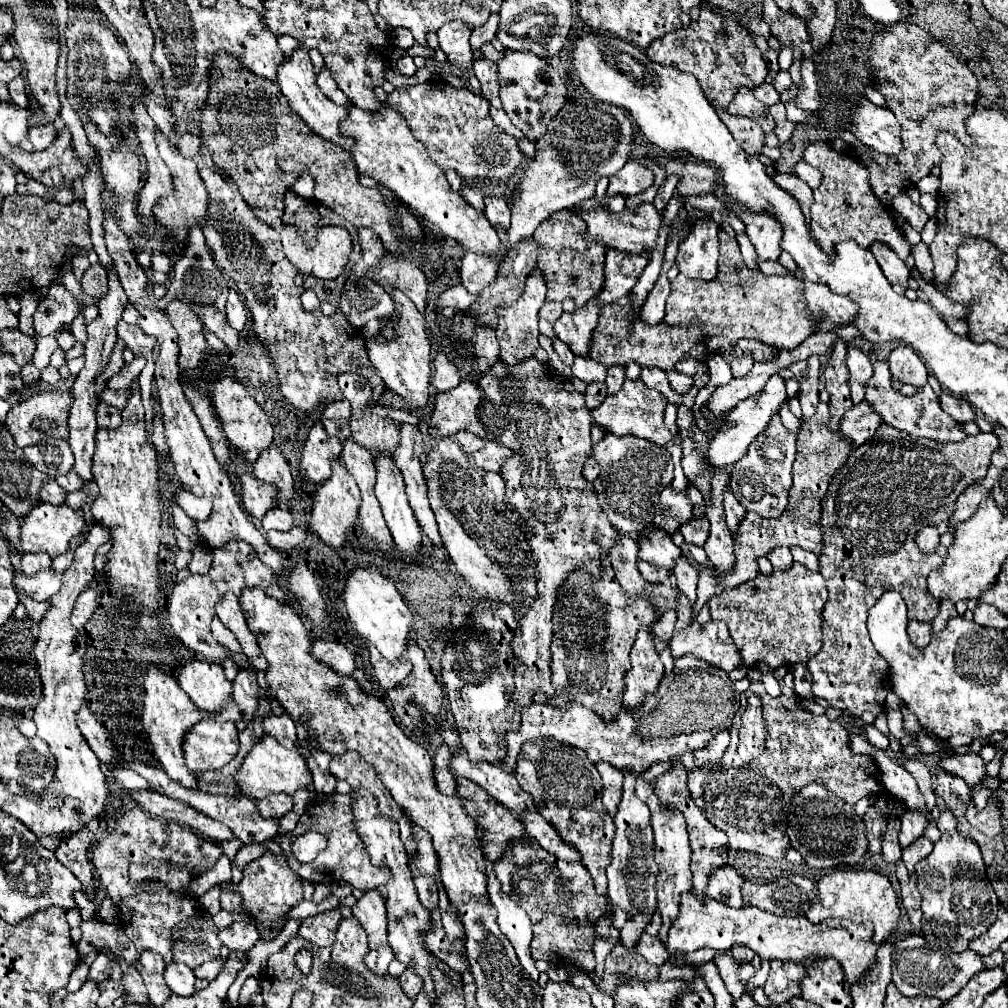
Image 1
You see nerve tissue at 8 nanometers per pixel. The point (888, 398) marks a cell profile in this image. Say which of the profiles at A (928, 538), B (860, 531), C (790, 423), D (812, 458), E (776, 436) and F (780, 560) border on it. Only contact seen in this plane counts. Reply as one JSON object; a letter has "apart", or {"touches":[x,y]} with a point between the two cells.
{"A":"apart","B":{"touches":[923,437]},"C":"apart","D":"apart","E":"apart","F":"apart"}

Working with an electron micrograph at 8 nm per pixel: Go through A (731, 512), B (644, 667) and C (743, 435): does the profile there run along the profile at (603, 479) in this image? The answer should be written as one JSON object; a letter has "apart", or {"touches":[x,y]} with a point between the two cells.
{"A":"apart","B":"apart","C":"apart"}

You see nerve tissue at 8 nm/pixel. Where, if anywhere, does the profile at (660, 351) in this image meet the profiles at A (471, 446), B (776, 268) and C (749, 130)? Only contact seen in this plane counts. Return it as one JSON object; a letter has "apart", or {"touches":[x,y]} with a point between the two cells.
{"A":"apart","B":{"touches":[775,274]},"C":"apart"}

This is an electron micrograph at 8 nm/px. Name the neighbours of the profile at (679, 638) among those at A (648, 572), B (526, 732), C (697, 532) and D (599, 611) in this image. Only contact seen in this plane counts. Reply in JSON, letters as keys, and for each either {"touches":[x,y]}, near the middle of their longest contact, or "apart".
{"A":"apart","B":{"touches":[707,663]},"C":"apart","D":"apart"}

